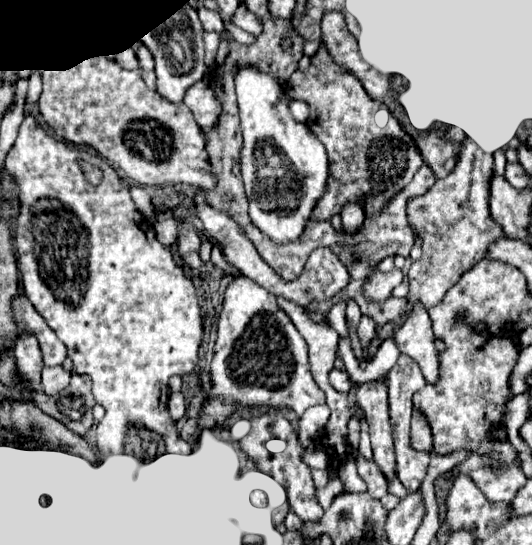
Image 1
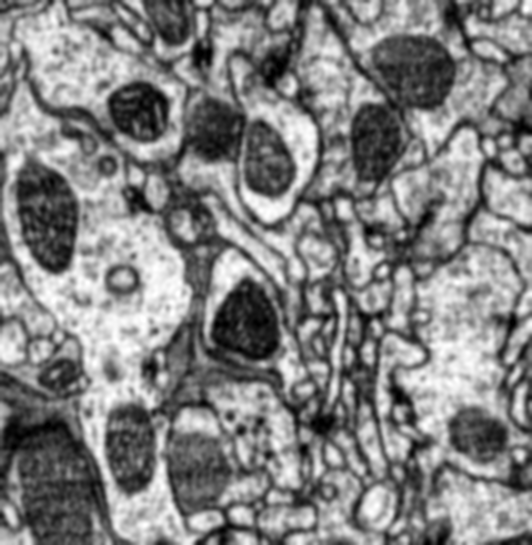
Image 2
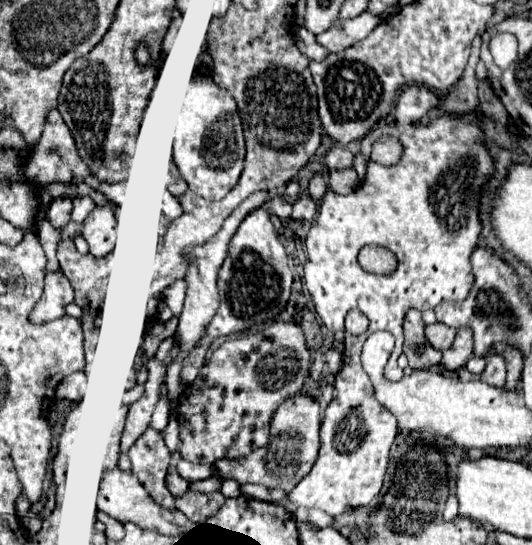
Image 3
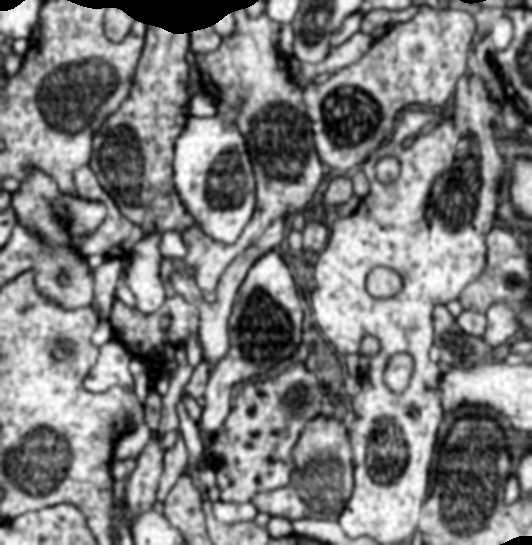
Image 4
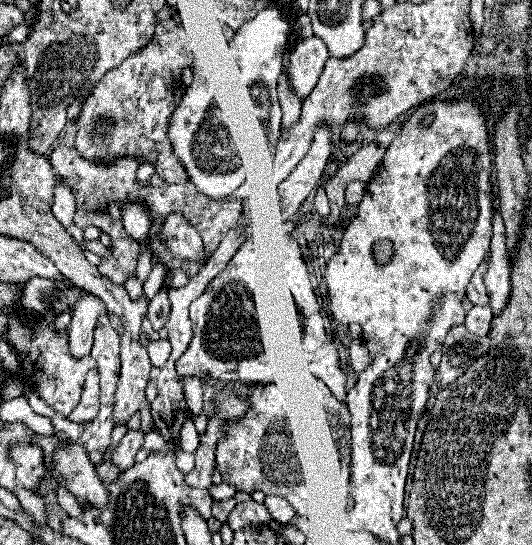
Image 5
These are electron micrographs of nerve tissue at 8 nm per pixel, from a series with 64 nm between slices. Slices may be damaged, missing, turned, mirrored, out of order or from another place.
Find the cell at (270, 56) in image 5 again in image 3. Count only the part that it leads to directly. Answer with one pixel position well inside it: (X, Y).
(207, 140)

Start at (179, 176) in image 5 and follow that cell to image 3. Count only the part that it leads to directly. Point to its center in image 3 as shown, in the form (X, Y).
(103, 95)

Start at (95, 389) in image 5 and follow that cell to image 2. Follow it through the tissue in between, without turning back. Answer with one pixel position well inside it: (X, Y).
(401, 413)

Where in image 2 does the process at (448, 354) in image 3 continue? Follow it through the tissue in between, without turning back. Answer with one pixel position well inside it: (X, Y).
(9, 347)

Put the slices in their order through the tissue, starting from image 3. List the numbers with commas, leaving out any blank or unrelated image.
3, 4, 2, 1, 5

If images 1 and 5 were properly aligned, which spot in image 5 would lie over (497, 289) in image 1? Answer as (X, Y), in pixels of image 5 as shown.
(0, 264)

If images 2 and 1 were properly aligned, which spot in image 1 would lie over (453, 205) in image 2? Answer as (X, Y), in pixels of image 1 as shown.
(464, 226)

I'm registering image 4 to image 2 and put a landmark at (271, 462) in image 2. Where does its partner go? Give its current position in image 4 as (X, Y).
(247, 477)

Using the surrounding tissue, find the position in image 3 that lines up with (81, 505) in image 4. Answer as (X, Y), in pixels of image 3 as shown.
(11, 440)

